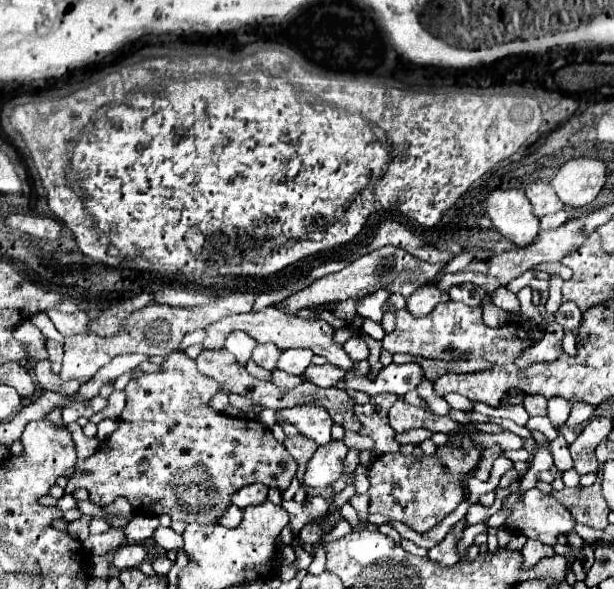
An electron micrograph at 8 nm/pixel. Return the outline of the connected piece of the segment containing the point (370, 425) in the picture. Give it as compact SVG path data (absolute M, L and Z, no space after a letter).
M393 393L373 395L365 405L355 405L355 415L361 421L361 435L367 435L375 441L375 451L379 455L387 451L399 451L399 443L395 439L395 431L389 425L389 409L397 401Z

